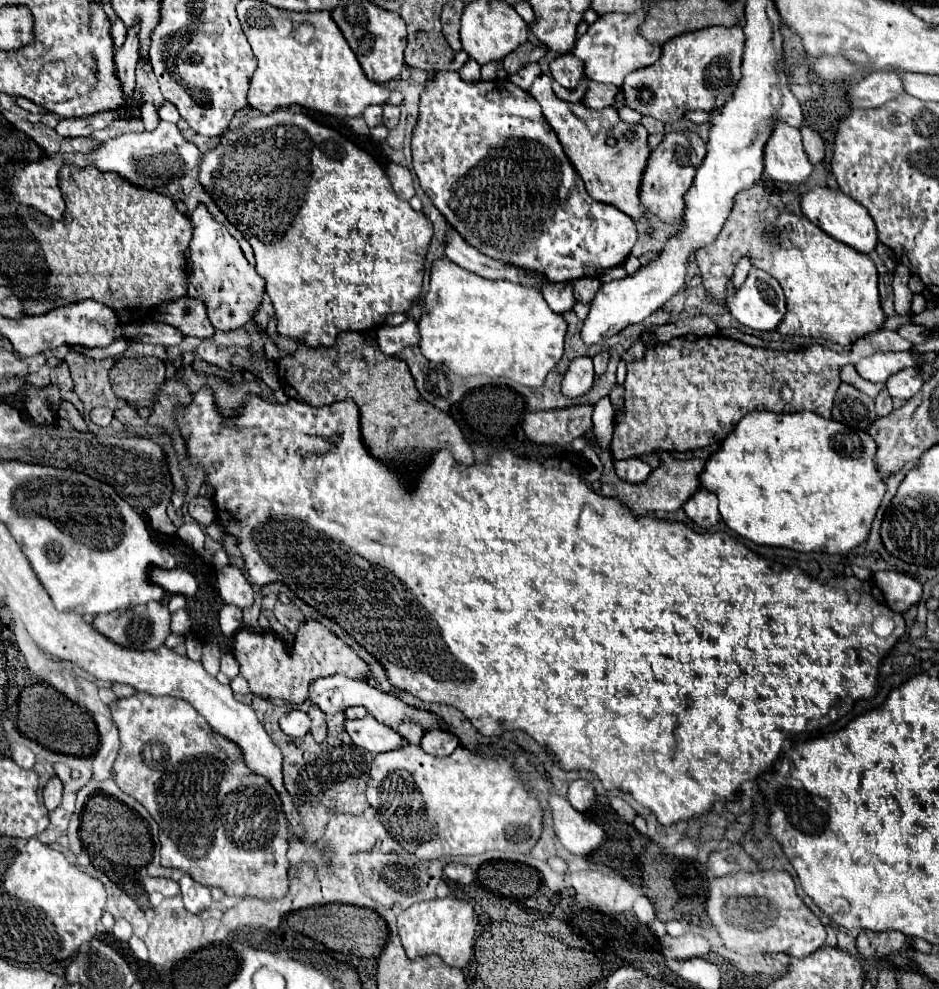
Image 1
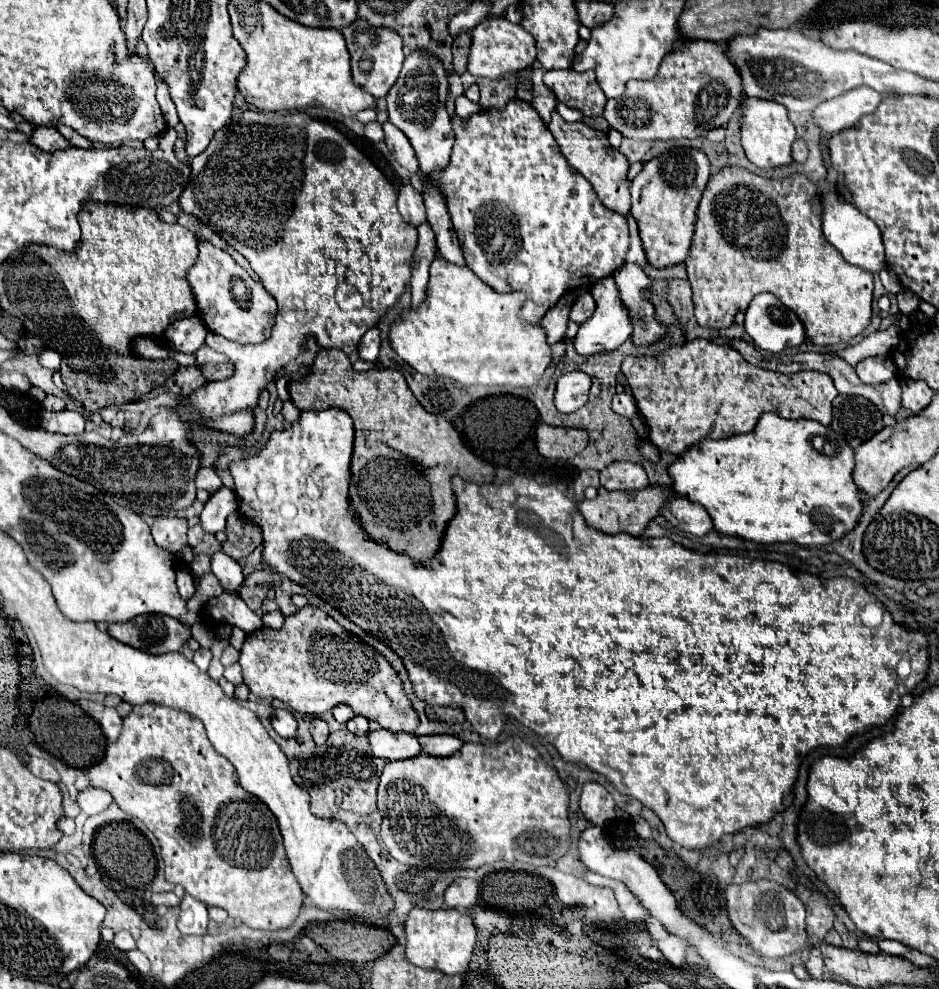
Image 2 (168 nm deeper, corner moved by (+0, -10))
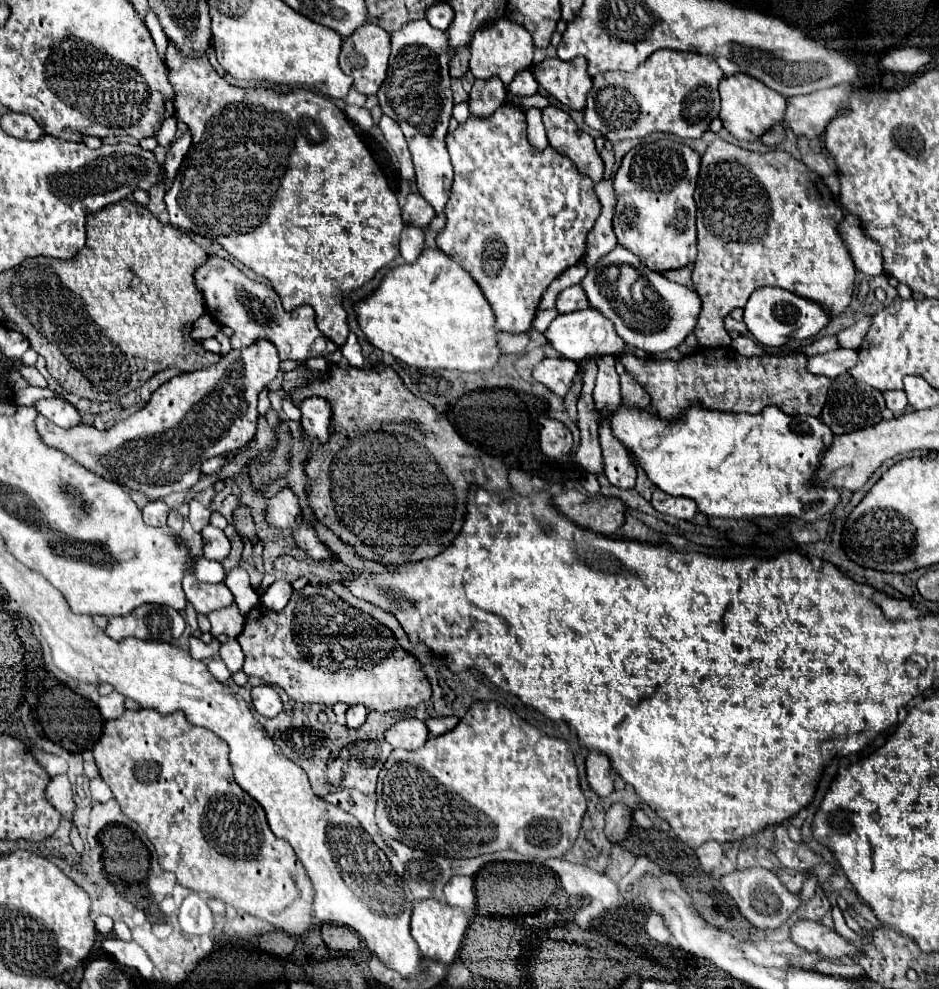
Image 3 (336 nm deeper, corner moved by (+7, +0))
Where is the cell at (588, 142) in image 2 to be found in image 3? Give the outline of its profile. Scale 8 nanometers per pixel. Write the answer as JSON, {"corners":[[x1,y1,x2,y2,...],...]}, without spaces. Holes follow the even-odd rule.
{"corners":[[546,106,542,110,542,122,546,128,548,144,558,152,568,156,580,174,588,176,592,182,600,182,604,174,604,164,594,148,594,138,578,130,568,112]]}

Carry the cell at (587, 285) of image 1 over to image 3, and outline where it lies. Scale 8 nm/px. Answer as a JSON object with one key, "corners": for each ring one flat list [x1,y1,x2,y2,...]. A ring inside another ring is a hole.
{"corners":[[580,284,562,290,562,292,558,294,558,300,556,300,556,310,558,310,560,314,584,310,584,308,588,308,588,306,590,306,590,304,588,304,588,298,586,298,586,294,582,292,582,286,580,286]]}

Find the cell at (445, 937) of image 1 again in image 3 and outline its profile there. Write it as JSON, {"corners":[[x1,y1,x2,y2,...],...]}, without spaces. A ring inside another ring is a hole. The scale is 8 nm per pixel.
{"corners":[[418,900,414,904,412,938,416,940,422,956,428,958,428,960,450,966,458,948,460,948,460,944,462,944,466,928,468,928,468,916,458,908,452,908,444,902,438,902,438,900]]}

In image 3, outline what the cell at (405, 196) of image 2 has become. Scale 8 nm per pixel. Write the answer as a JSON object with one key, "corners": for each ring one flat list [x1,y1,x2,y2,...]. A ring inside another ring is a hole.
{"corners":[[408,194,406,206,402,210,402,218,406,224,418,226,418,228,428,228,432,218,436,216,434,208,420,196,420,194]]}

